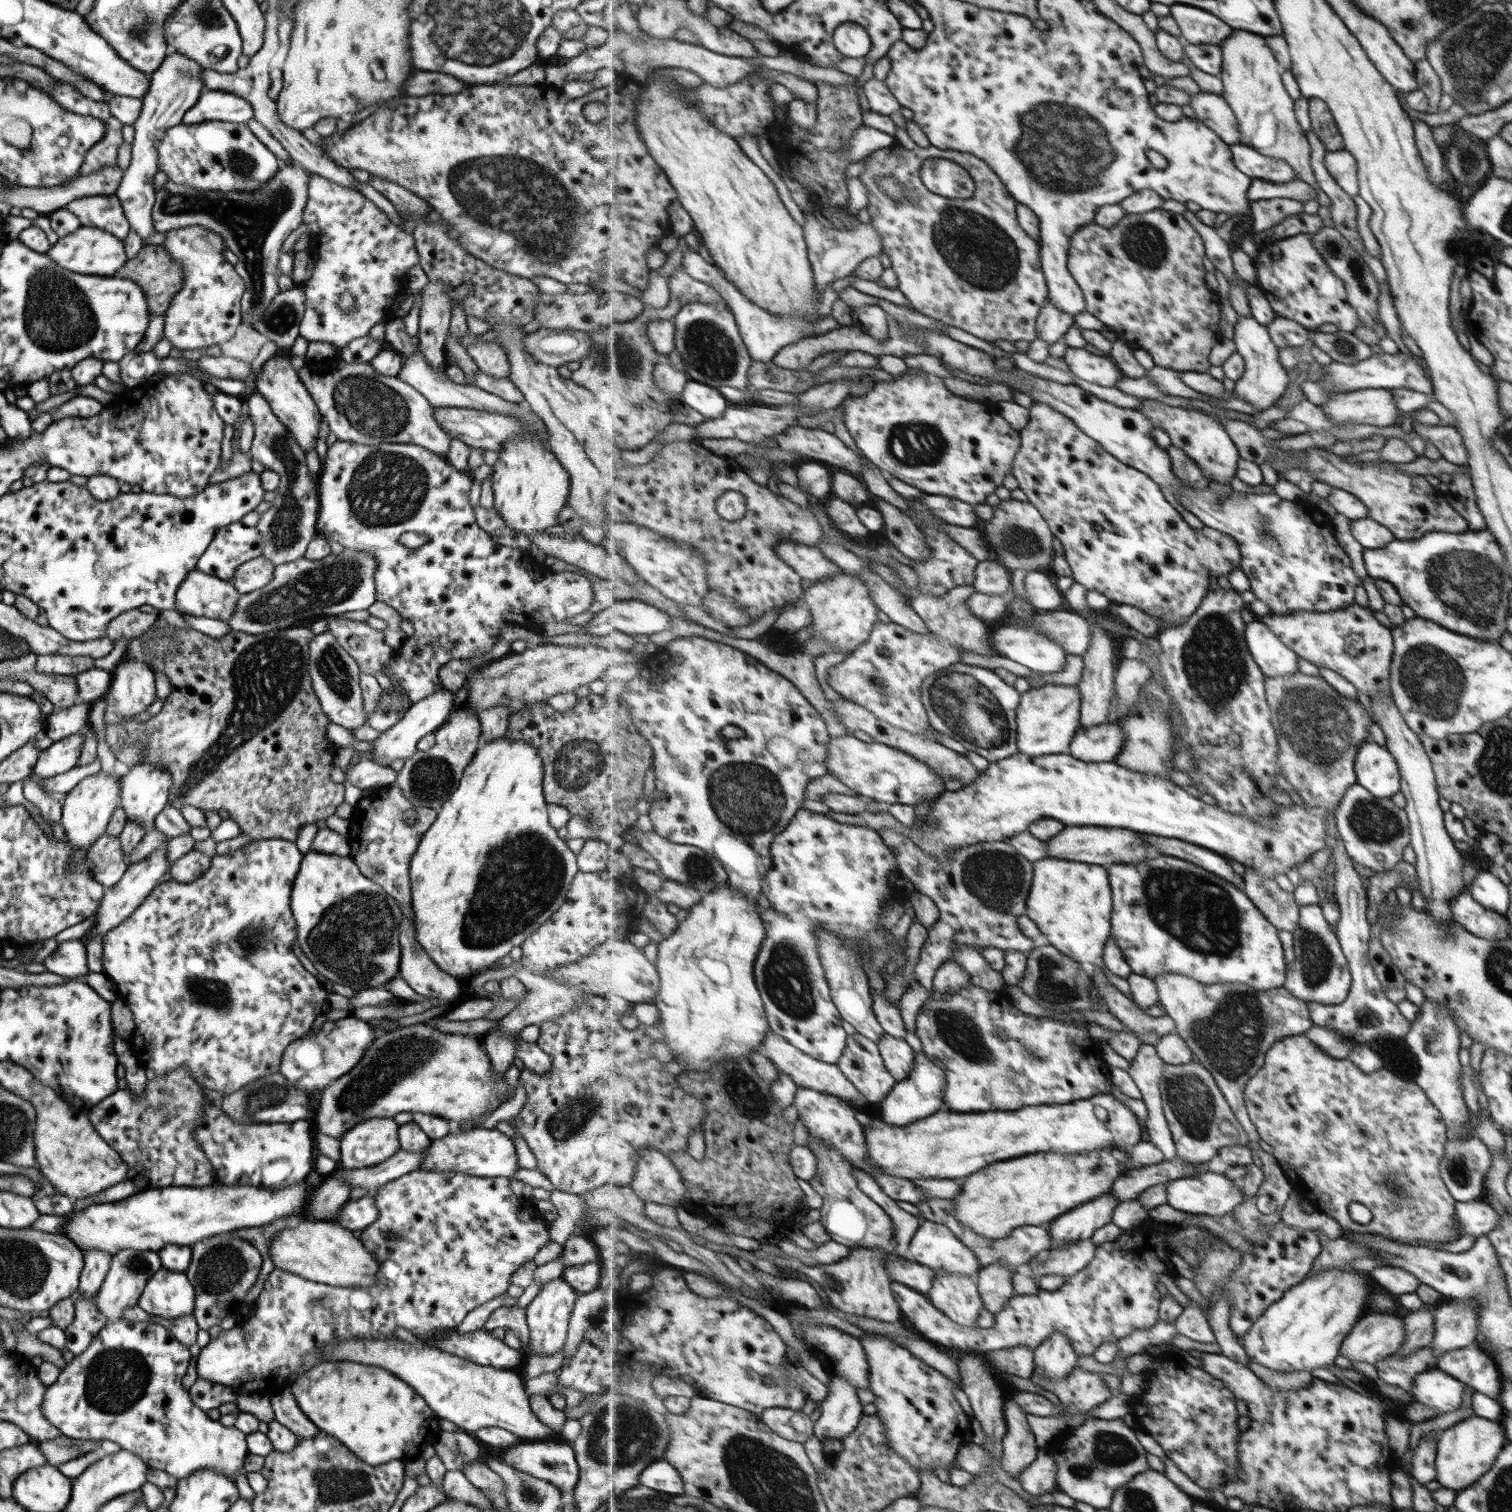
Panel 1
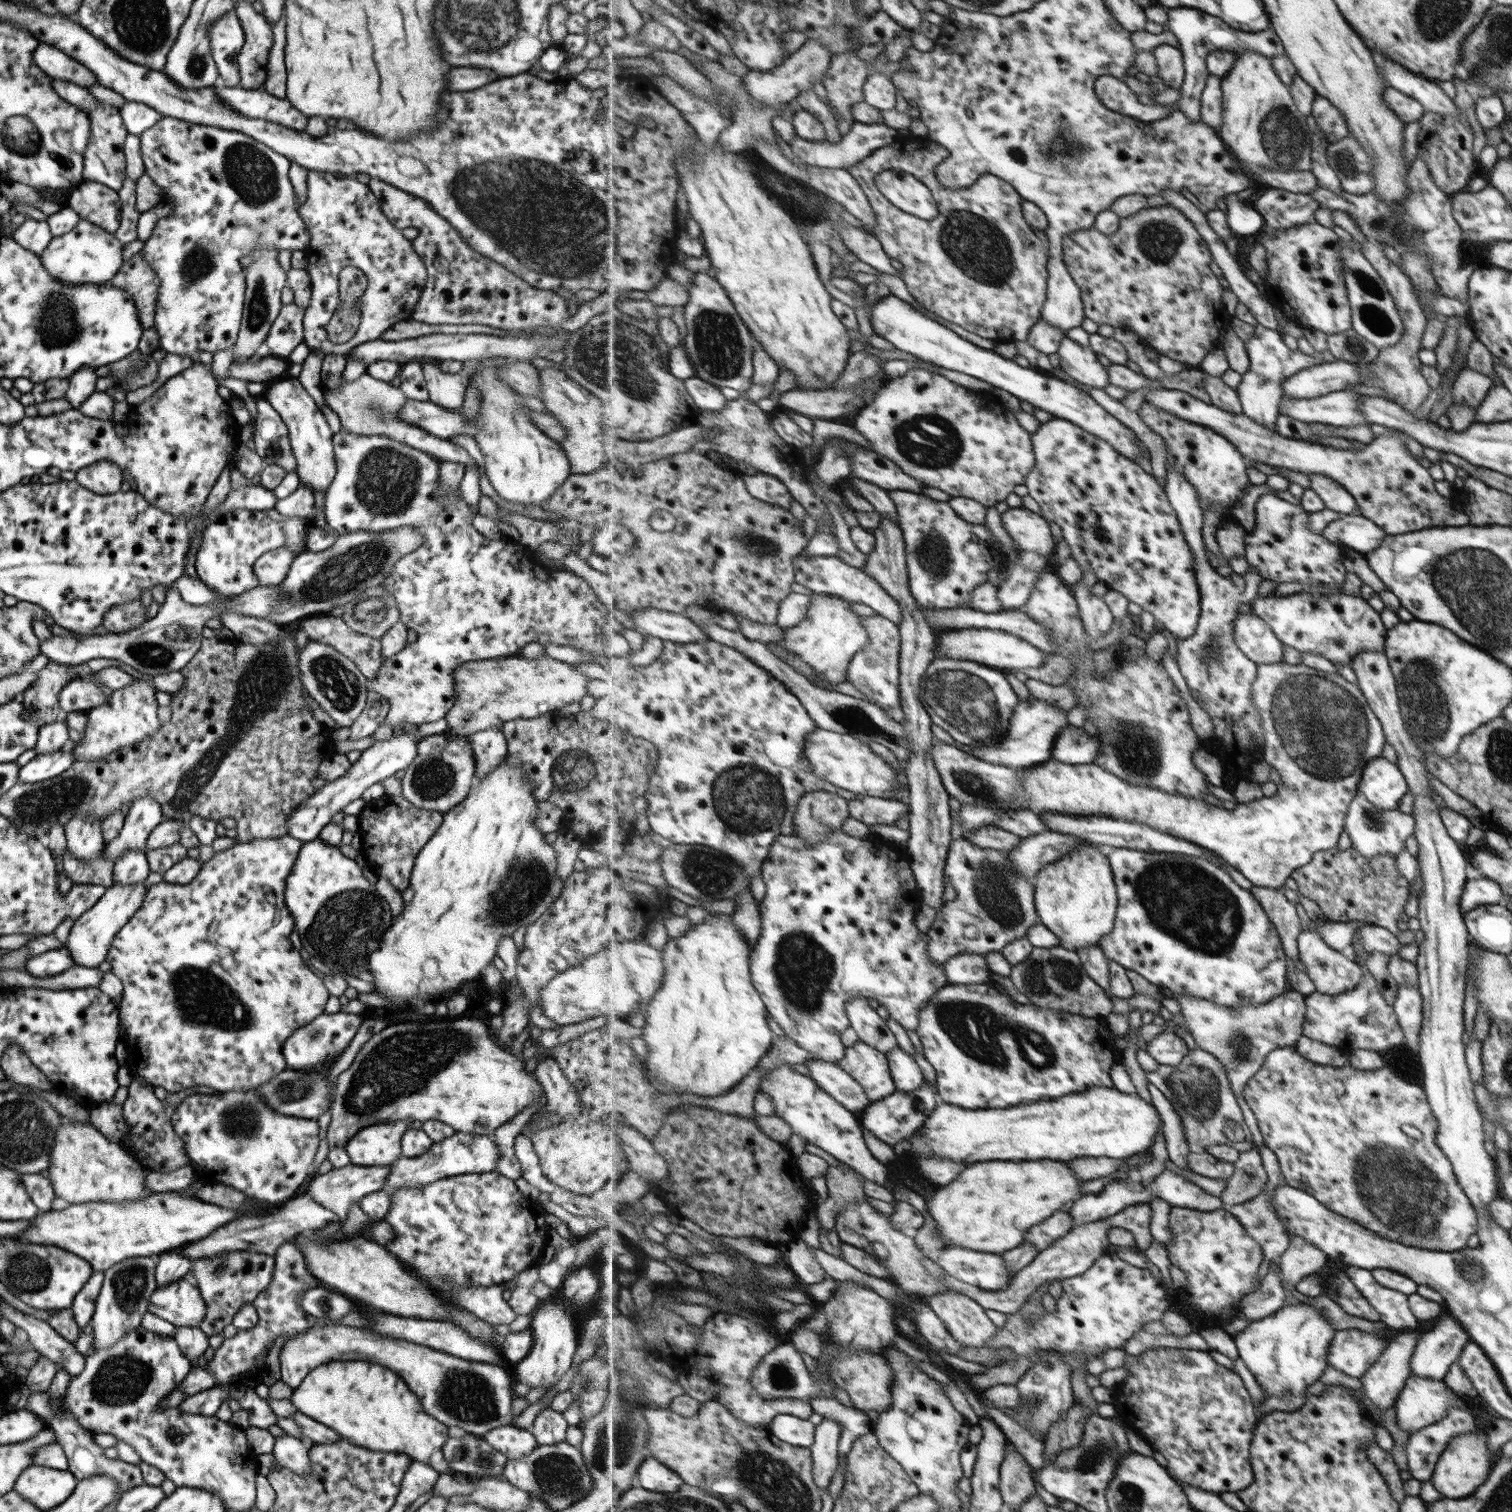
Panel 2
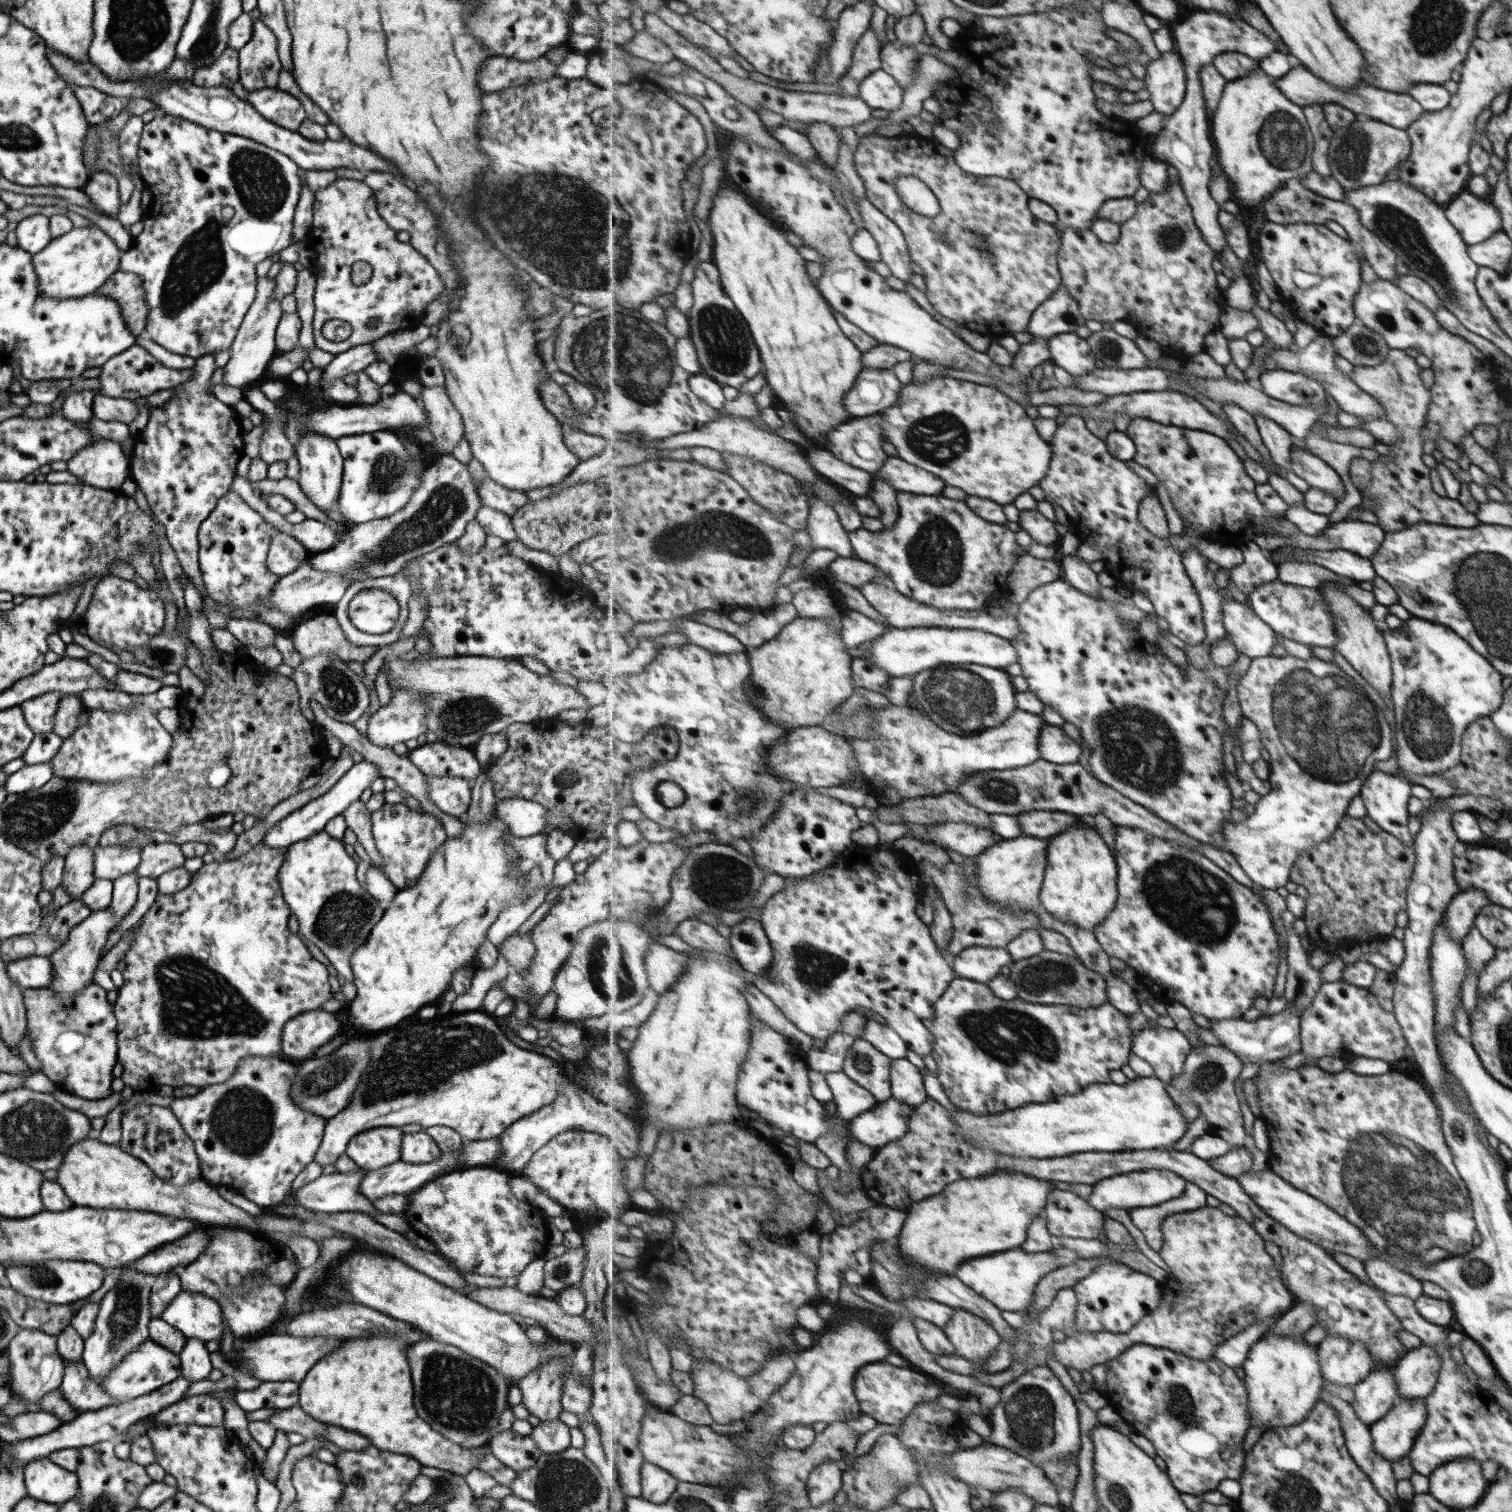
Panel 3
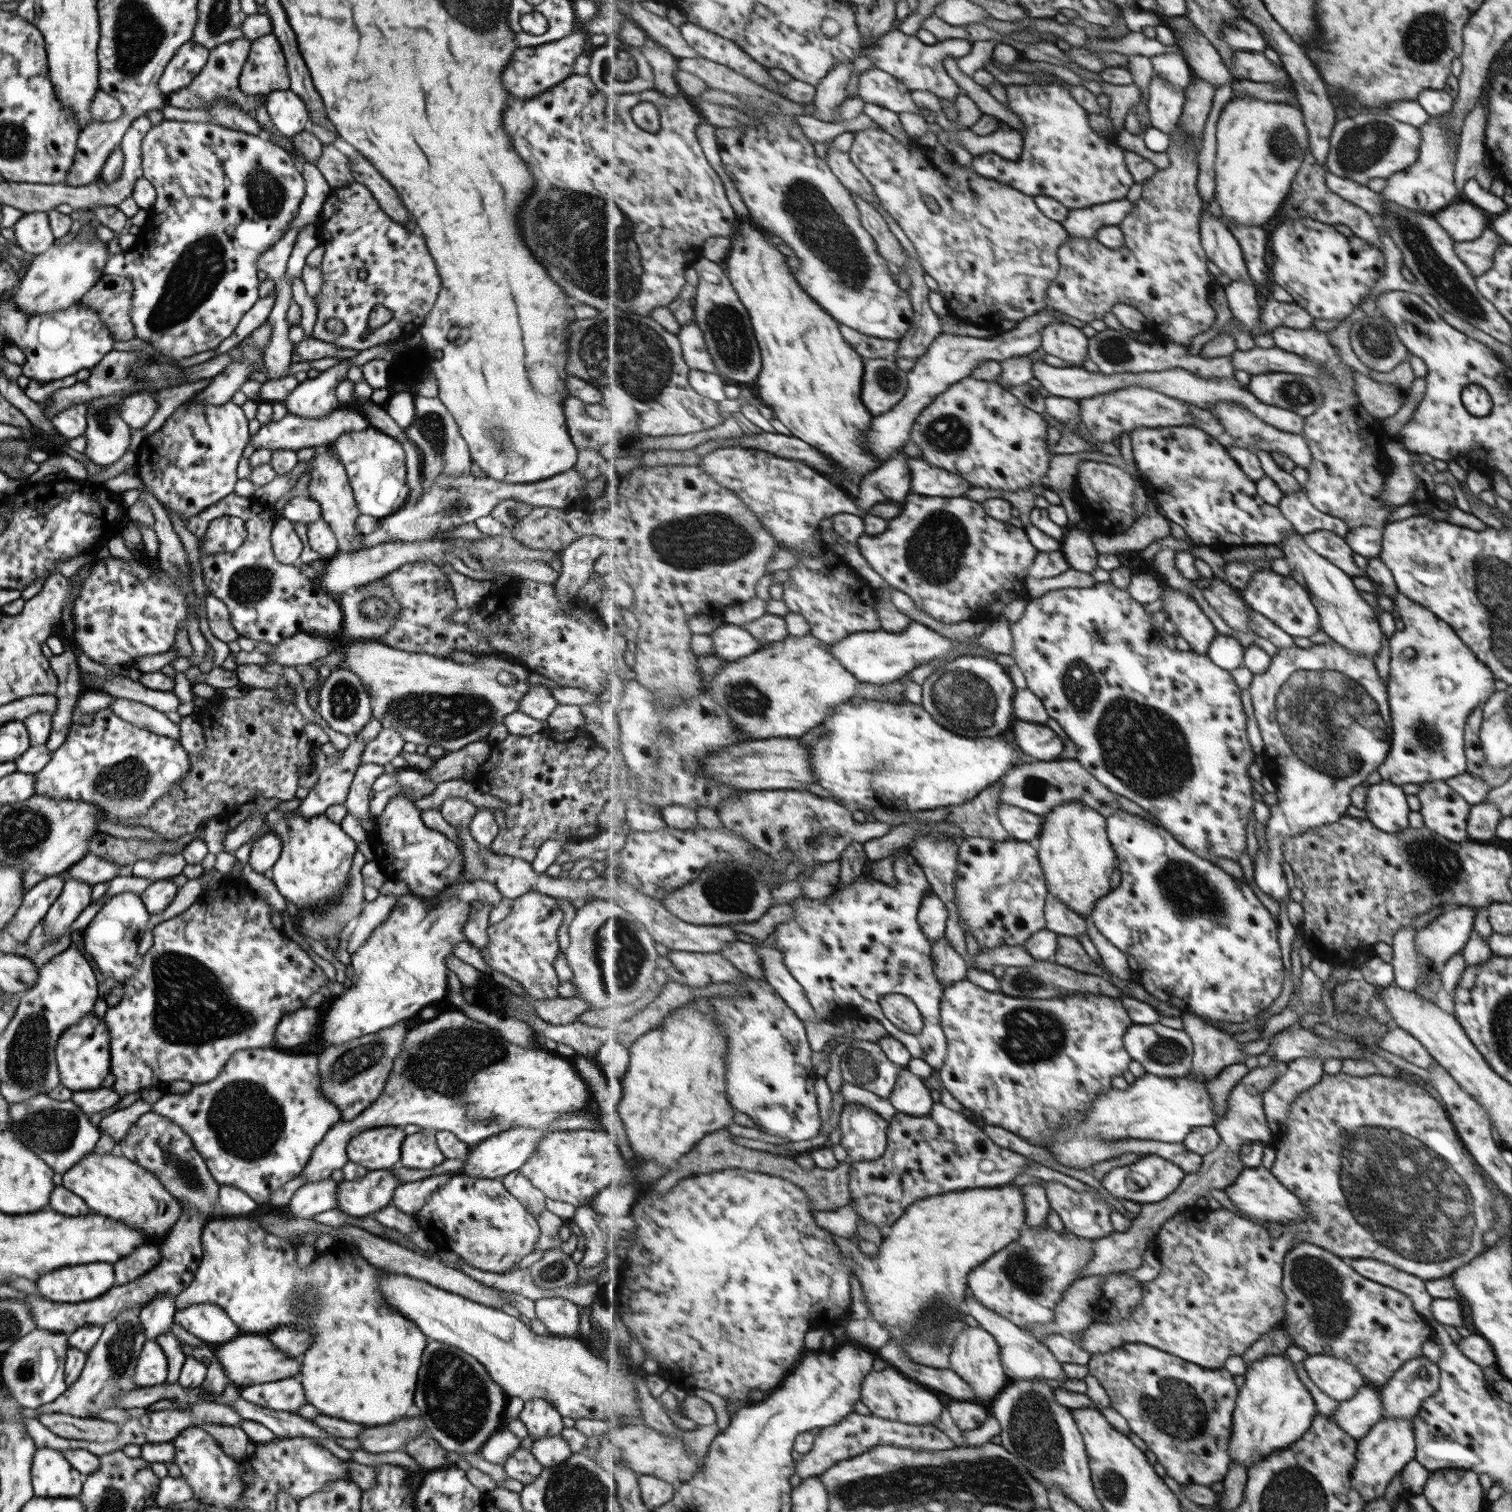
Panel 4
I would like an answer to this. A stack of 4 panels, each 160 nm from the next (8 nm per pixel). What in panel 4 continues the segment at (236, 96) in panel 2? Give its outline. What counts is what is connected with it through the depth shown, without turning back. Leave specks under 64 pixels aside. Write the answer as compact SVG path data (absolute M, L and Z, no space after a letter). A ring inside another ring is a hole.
M272 90L264 101L273 126L285 137L294 136L303 130L308 120L308 111L298 94L287 90Z

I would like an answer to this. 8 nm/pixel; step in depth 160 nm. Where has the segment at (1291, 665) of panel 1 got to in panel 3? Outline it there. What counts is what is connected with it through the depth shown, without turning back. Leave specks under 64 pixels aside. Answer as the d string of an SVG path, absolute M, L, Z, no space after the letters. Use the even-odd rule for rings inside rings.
M1234 599L1223 601L1224 625L1228 636L1241 653L1256 659L1271 654L1274 631L1253 607Z

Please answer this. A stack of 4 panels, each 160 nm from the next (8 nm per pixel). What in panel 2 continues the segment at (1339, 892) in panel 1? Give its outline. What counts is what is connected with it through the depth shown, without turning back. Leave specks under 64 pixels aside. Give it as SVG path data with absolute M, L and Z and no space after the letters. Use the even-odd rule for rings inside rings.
M1353 932L1353 937L1351 937L1349 952L1354 953L1356 961L1360 962L1362 977L1359 984L1356 984L1351 990L1345 990L1341 994L1333 996L1317 991L1305 996L1306 1013L1302 1023L1301 1036L1335 1047L1345 1046L1349 1051L1355 1049L1373 1050L1373 1052L1389 1050L1404 1042L1404 1036L1393 1010L1383 1000L1375 979L1365 968L1364 960L1367 955L1363 953L1357 932Z

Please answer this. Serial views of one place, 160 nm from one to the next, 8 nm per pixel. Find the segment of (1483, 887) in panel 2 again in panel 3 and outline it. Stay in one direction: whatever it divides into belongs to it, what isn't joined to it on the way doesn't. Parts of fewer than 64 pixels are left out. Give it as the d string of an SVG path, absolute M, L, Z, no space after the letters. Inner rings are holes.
M1469 889L1457 892L1444 911L1445 927L1451 939L1461 944L1465 935L1474 927L1479 910L1483 910L1487 905L1489 905L1487 897L1479 890Z

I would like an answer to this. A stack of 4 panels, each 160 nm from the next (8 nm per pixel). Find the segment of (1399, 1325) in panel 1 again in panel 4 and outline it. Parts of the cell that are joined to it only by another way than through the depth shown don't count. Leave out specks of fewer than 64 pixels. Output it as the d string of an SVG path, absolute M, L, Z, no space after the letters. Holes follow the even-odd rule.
M1308 1355L1302 1366L1323 1395L1337 1402L1349 1400L1365 1385L1355 1364L1334 1355Z

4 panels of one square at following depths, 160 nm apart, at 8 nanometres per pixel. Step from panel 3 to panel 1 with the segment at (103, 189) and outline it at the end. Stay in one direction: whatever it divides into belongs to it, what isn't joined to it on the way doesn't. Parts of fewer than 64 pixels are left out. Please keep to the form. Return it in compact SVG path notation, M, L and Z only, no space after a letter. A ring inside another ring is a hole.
M114 195L74 198L64 207L75 215L83 226L105 230L119 240L128 235L130 226L119 199Z

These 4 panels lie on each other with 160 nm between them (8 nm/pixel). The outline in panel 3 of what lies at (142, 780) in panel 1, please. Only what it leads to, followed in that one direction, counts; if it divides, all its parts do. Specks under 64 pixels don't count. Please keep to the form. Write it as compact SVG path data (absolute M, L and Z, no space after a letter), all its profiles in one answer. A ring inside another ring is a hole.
M120 844L120 846L105 848L95 845L92 850L94 878L113 881L133 871L139 864L140 850L141 846L138 844Z

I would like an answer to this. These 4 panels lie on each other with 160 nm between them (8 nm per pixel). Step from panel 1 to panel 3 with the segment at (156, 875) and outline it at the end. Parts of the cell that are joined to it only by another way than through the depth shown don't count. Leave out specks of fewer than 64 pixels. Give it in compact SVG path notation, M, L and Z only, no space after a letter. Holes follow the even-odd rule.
M109 906L103 911L90 912L89 916L71 929L68 929L66 942L50 956L52 982L46 988L54 990L58 996L72 996L92 983L92 976L99 962L100 951L111 928L115 926Z

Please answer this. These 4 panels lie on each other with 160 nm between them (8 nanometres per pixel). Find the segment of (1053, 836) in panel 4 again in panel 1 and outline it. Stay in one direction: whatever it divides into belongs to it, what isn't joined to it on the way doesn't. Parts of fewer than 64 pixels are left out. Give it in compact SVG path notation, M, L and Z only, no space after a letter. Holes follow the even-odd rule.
M1053 857L1036 861L1034 870L1026 916L1039 925L1049 945L1077 962L1089 962L1104 970L1119 991L1134 1002L1130 983L1113 974L1104 963L1106 945L1113 934L1114 898L1108 870L1100 864Z

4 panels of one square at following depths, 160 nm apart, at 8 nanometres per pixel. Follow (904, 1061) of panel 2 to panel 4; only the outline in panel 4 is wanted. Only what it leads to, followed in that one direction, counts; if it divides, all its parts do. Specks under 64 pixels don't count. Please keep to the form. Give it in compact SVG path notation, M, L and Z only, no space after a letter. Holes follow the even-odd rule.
M902 1067L898 1084L888 1098L899 1113L926 1116L932 1112L935 1100L931 1096L931 1089L917 1074L913 1074L908 1067Z

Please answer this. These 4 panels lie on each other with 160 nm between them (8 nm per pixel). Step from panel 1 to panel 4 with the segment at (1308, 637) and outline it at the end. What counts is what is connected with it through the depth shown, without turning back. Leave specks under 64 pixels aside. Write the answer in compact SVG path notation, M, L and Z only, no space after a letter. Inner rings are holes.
M1270 568L1258 570L1250 578L1241 595L1253 610L1271 619L1271 622L1289 636L1307 638L1319 629L1318 611L1313 605L1310 593L1300 583L1288 575L1280 575Z

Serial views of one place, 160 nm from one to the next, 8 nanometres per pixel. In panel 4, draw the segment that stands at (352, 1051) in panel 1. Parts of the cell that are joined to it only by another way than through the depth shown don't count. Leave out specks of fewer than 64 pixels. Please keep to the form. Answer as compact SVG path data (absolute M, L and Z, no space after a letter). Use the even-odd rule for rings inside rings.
M302 1007L299 1010L289 1011L285 1016L281 1016L275 1025L276 1047L284 1051L295 1052L293 1048L315 1042L321 1019L322 1014L319 1009Z

